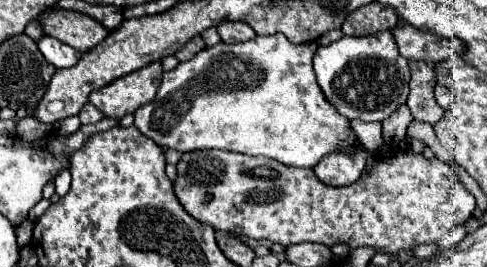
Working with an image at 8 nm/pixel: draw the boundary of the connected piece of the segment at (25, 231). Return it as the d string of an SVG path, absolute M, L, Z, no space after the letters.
M26 219L19 227L16 228L16 237L20 249L31 242L33 228L34 221L30 219Z

